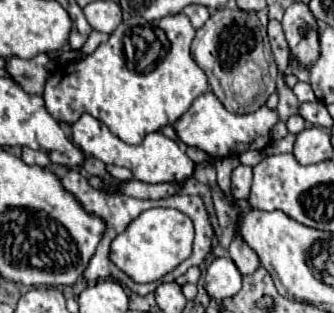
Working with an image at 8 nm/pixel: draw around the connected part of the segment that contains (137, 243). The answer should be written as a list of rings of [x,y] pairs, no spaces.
[[[152,208],[142,212],[110,246],[112,262],[130,274],[134,282],[154,282],[172,272],[180,262],[190,256],[194,228],[190,218],[174,208]]]

